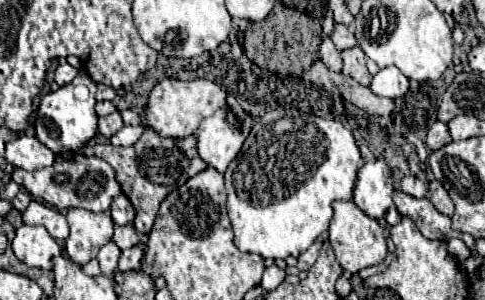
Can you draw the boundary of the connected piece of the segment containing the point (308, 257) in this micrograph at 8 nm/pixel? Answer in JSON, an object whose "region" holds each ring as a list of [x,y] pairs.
{"region":[[[315,241],[303,255],[299,255],[299,263],[297,263],[297,267],[301,269],[301,271],[309,271],[309,267],[317,261],[317,257],[319,257],[319,249],[321,249],[321,241]]]}

